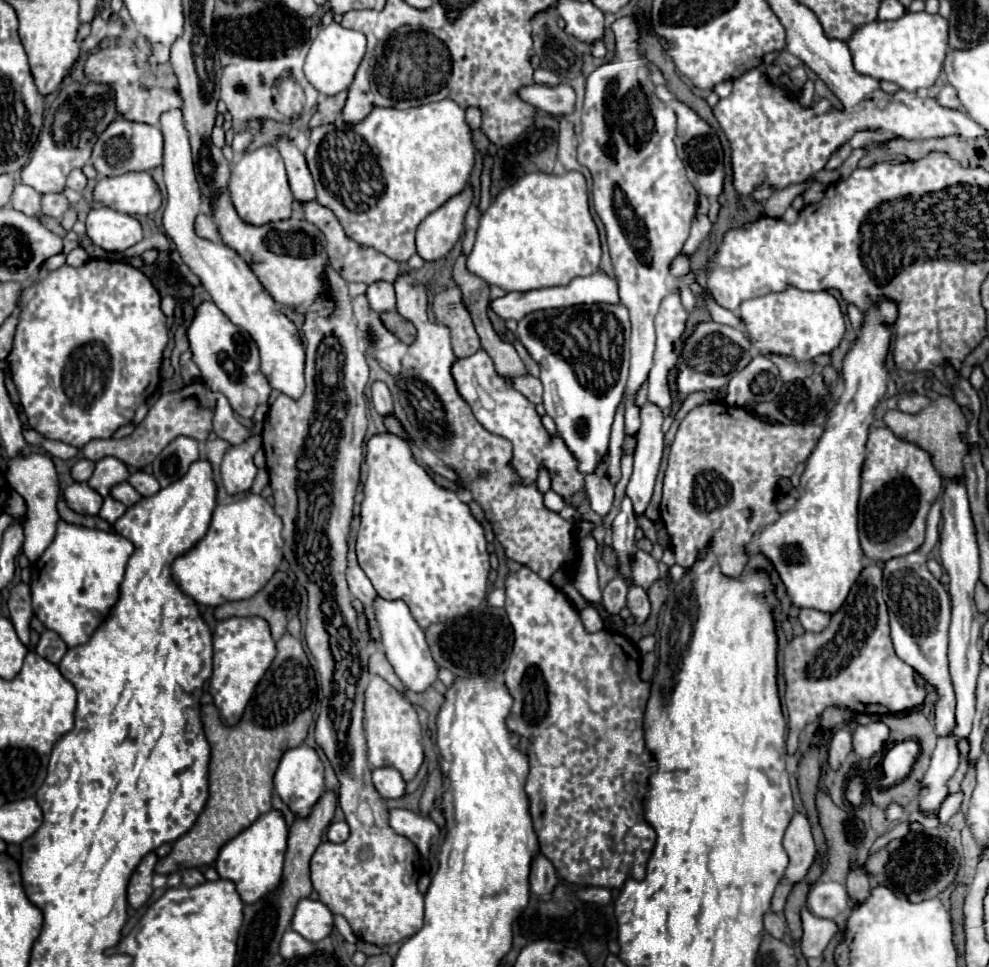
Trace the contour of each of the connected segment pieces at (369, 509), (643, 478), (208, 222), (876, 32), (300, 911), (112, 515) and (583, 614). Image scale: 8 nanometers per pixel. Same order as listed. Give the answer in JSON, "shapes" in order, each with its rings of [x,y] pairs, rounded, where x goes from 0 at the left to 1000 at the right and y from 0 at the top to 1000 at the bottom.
{"shapes":[[[[388,448],[388,450],[380,450],[374,454],[372,458],[372,495],[368,499],[368,518],[366,518],[366,526],[364,526],[364,535],[366,535],[366,543],[364,543],[364,551],[362,551],[362,562],[360,562],[360,572],[362,572],[362,582],[368,588],[368,593],[374,597],[380,613],[388,619],[406,619],[411,622],[411,626],[415,628],[417,638],[421,640],[421,644],[427,650],[433,650],[437,644],[449,644],[457,638],[467,638],[469,634],[473,634],[475,630],[483,628],[489,619],[491,619],[491,601],[493,601],[493,590],[495,590],[495,582],[493,582],[493,570],[491,570],[491,557],[489,557],[489,549],[485,545],[485,541],[477,535],[475,524],[469,522],[457,508],[443,504],[437,493],[433,491],[433,487],[429,483],[425,483],[415,466],[415,460],[404,454],[402,450],[396,448]]],[[[653,417],[649,425],[649,444],[645,448],[645,460],[641,468],[641,489],[633,502],[633,512],[639,516],[643,535],[652,531],[659,516],[661,497],[671,464],[671,448],[667,446],[669,435],[671,429],[659,417]]],[[[202,220],[202,222],[198,224],[196,239],[198,239],[198,243],[204,245],[204,247],[210,247],[210,249],[216,249],[216,251],[222,251],[220,235],[218,235],[216,226],[214,226],[210,220]]],[[[916,13],[906,22],[882,22],[866,28],[855,47],[861,55],[863,71],[872,78],[880,78],[890,84],[906,86],[914,94],[926,94],[930,90],[942,90],[950,78],[957,59],[959,22],[950,16]]],[[[305,930],[299,936],[293,959],[295,959],[295,963],[303,965],[307,971],[320,975],[336,965],[336,959],[338,959],[336,942],[326,932]]],[[[107,514],[99,533],[101,533],[105,539],[115,541],[115,539],[121,537],[125,531],[127,531],[127,524],[125,524],[121,518],[117,518],[117,516],[113,516],[113,514]]],[[[593,628],[586,632],[586,640],[590,644],[590,650],[595,650],[595,655],[603,655],[607,650],[611,650],[611,642],[605,636],[605,632],[601,628]]]]}

